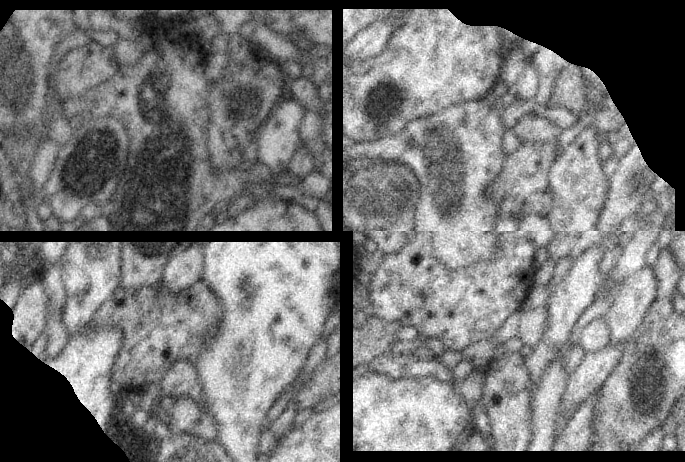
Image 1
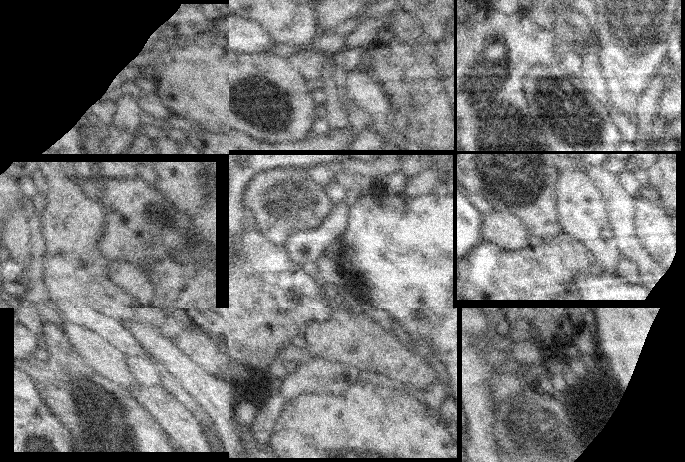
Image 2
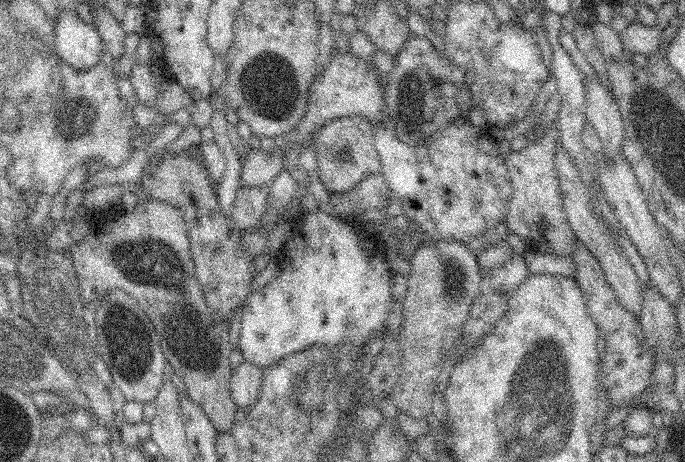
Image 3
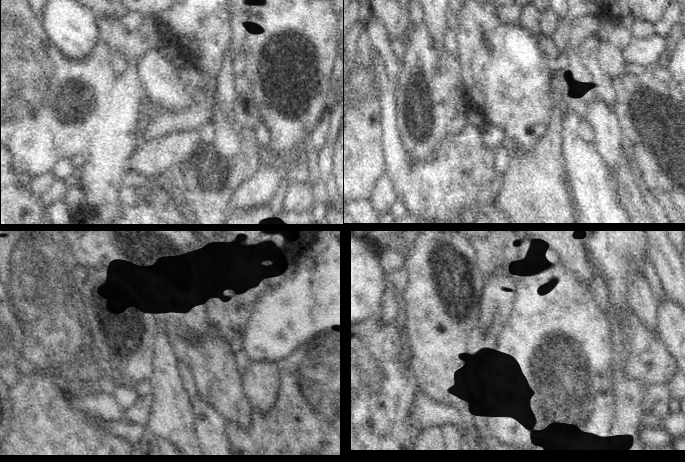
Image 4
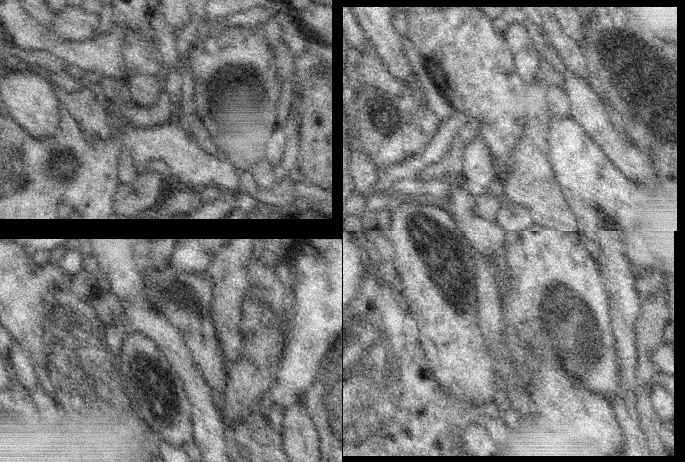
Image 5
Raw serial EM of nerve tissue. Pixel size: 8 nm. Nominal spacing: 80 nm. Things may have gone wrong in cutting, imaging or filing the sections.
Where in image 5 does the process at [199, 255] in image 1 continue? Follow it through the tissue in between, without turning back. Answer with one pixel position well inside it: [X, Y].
[300, 437]

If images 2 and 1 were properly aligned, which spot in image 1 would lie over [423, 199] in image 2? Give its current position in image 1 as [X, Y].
[247, 218]

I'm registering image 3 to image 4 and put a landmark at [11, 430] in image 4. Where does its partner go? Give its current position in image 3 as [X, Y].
[34, 445]

